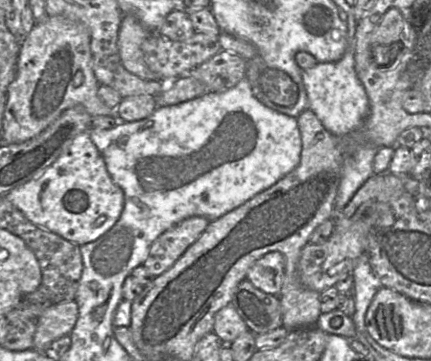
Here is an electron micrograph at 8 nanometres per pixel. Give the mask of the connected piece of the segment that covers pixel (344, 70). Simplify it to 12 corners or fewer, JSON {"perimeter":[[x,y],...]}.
{"perimeter":[[356,20],[335,62],[303,70],[309,108],[334,135],[366,118],[369,100],[354,67]]}

